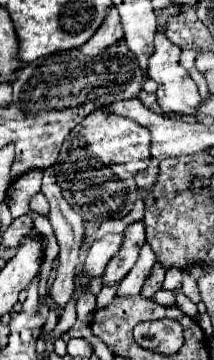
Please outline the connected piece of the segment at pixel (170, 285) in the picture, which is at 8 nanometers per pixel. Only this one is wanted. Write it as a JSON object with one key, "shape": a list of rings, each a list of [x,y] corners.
{"shape":[[[167,269],[165,281],[163,281],[163,289],[175,293],[181,289],[181,271],[179,269]]]}

